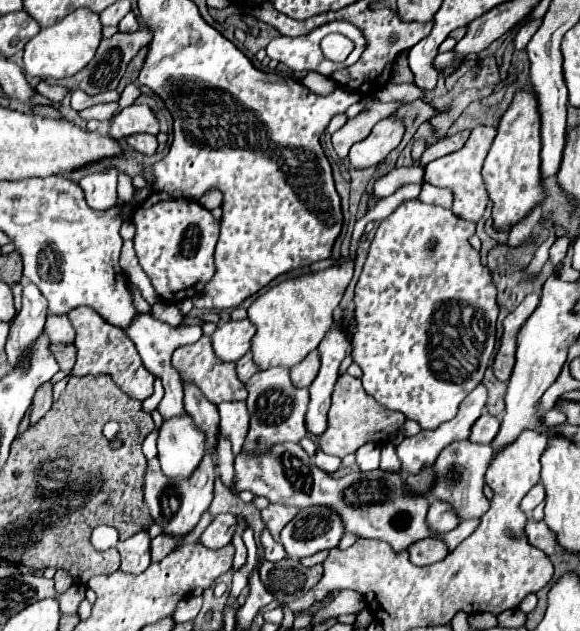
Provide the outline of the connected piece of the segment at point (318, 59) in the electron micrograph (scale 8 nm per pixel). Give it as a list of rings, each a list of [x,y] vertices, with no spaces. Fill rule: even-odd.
[[[329,21],[329,23],[323,23],[323,25],[315,27],[313,31],[309,31],[309,33],[303,35],[303,37],[287,37],[287,35],[281,35],[281,39],[275,39],[271,45],[267,45],[267,51],[269,51],[267,55],[269,55],[271,59],[277,59],[279,63],[285,63],[291,71],[317,71],[317,73],[321,73],[321,75],[331,75],[331,73],[335,73],[335,69],[343,69],[343,67],[353,65],[358,61],[364,49],[365,39],[363,39],[363,35],[361,35],[361,30],[353,27],[353,25],[347,23],[347,21]],[[329,33],[347,35],[354,43],[354,49],[351,55],[349,55],[343,63],[333,63],[333,61],[325,59],[323,53],[321,53],[321,49],[319,49],[321,39],[323,39],[325,35],[329,35]]]

